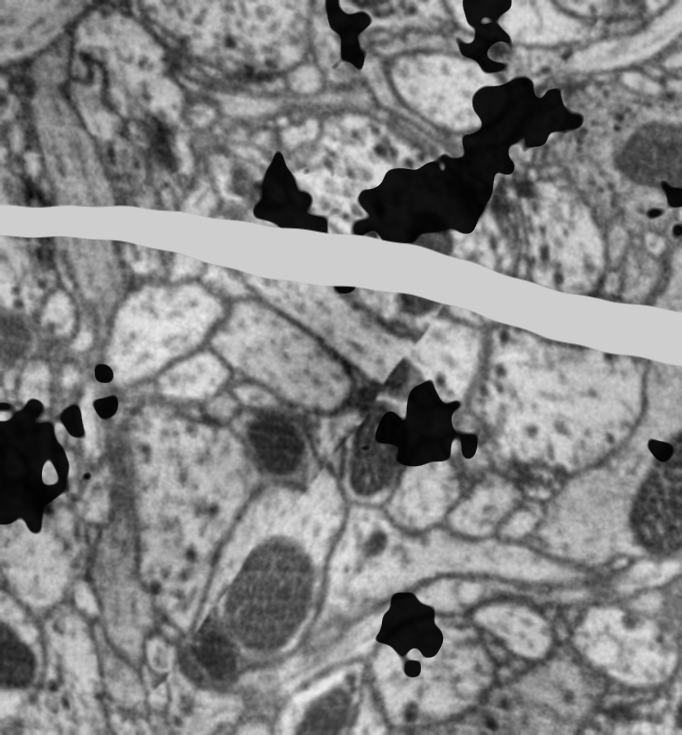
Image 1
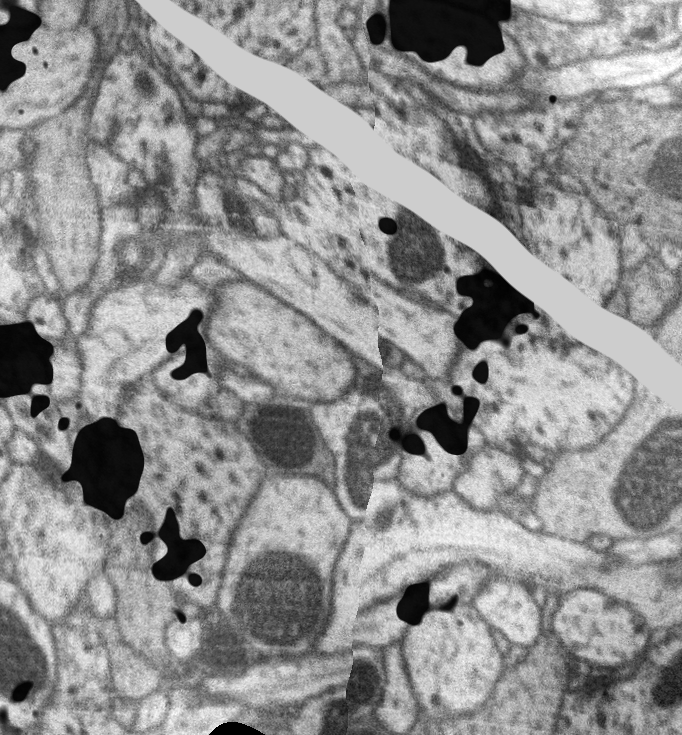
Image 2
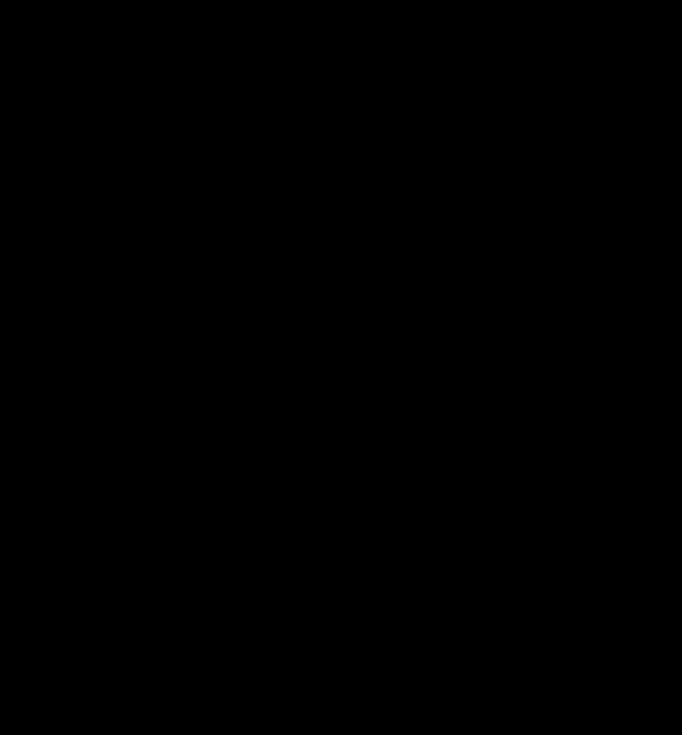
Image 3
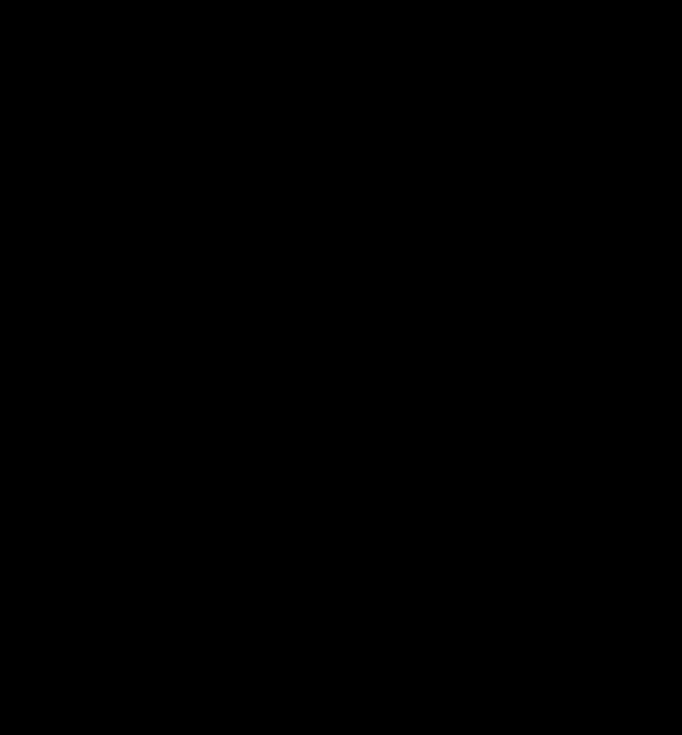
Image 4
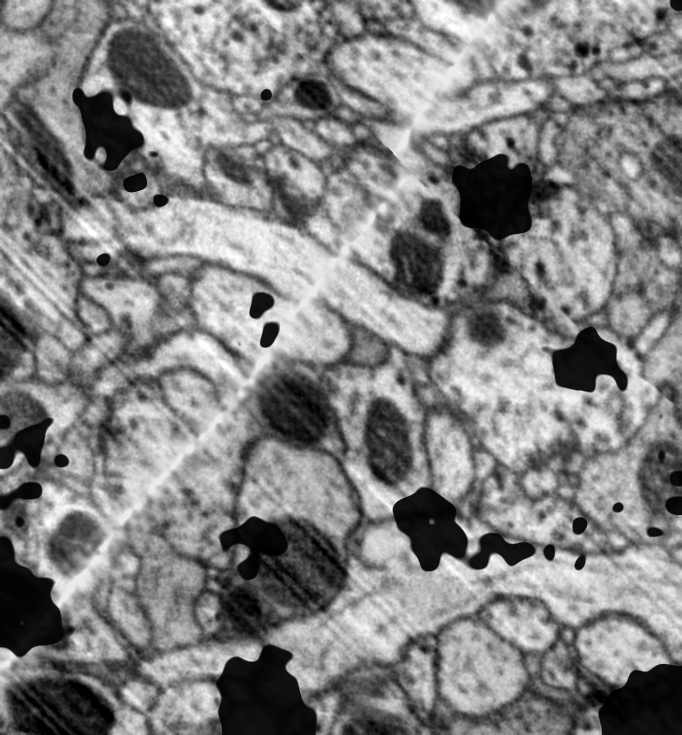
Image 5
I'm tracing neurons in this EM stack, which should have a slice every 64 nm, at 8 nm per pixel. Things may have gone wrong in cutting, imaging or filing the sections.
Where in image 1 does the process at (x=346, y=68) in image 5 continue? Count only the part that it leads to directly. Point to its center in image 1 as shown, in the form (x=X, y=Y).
(x=457, y=93)

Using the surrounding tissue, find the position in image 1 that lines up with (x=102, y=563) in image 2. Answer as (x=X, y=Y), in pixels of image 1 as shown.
(x=87, y=576)

